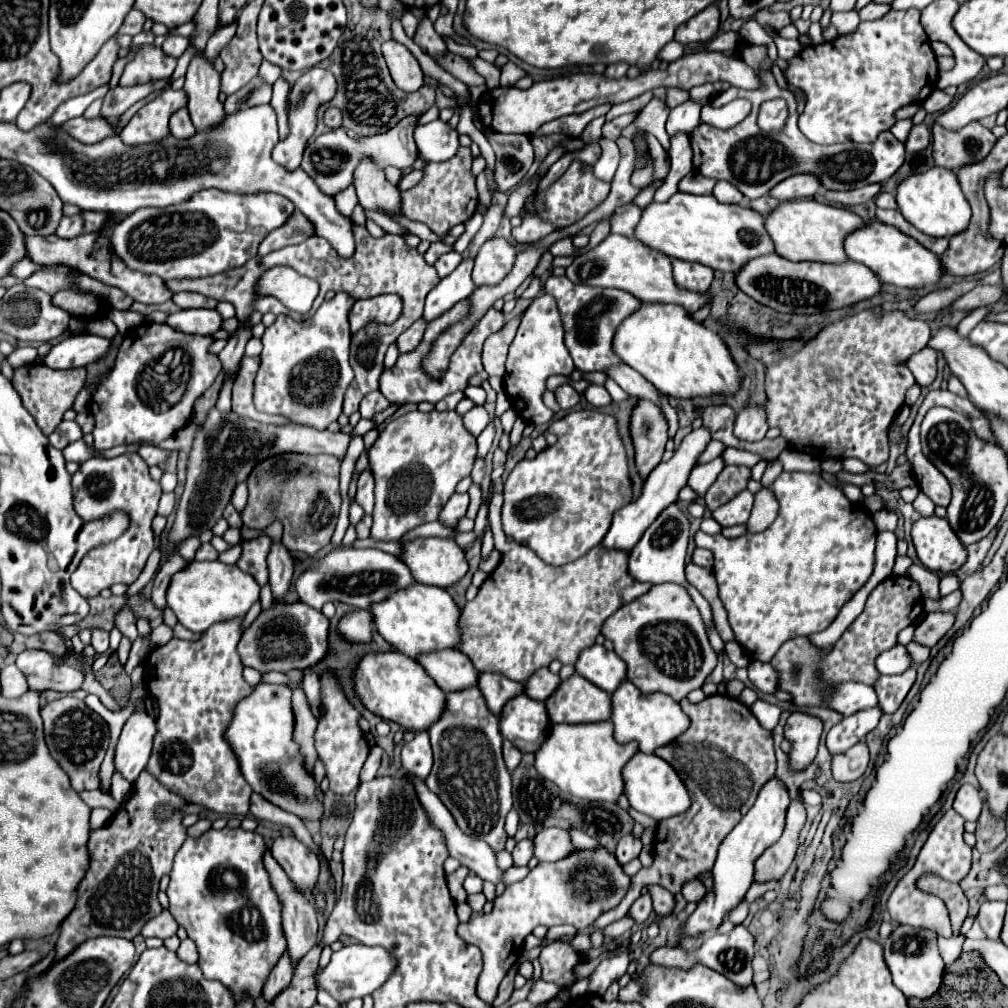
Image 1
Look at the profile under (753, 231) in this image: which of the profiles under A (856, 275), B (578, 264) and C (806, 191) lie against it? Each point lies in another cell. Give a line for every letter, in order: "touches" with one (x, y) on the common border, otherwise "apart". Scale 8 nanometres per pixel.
A: touches (753, 259)
B: touches (653, 247)
C: apart

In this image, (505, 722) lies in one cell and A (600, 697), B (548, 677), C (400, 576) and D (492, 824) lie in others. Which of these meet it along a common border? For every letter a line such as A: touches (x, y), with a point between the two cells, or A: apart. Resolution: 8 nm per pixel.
A: touches (547, 712)
B: touches (533, 699)
C: apart
D: touches (499, 728)

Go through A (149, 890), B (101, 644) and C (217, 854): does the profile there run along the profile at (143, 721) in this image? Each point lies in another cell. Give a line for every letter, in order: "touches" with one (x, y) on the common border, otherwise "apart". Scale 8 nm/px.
A: touches (138, 776)
B: apart
C: apart

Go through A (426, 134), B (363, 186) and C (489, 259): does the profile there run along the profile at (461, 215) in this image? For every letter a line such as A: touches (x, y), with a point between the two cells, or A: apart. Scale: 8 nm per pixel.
A: touches (445, 159)
B: touches (399, 202)
C: apart

